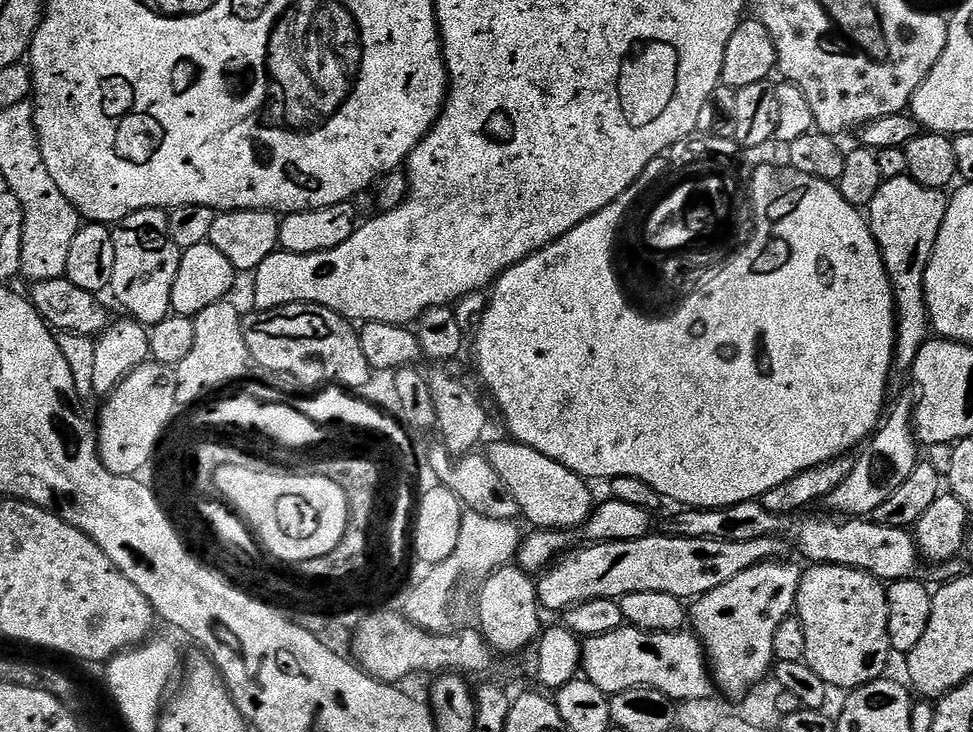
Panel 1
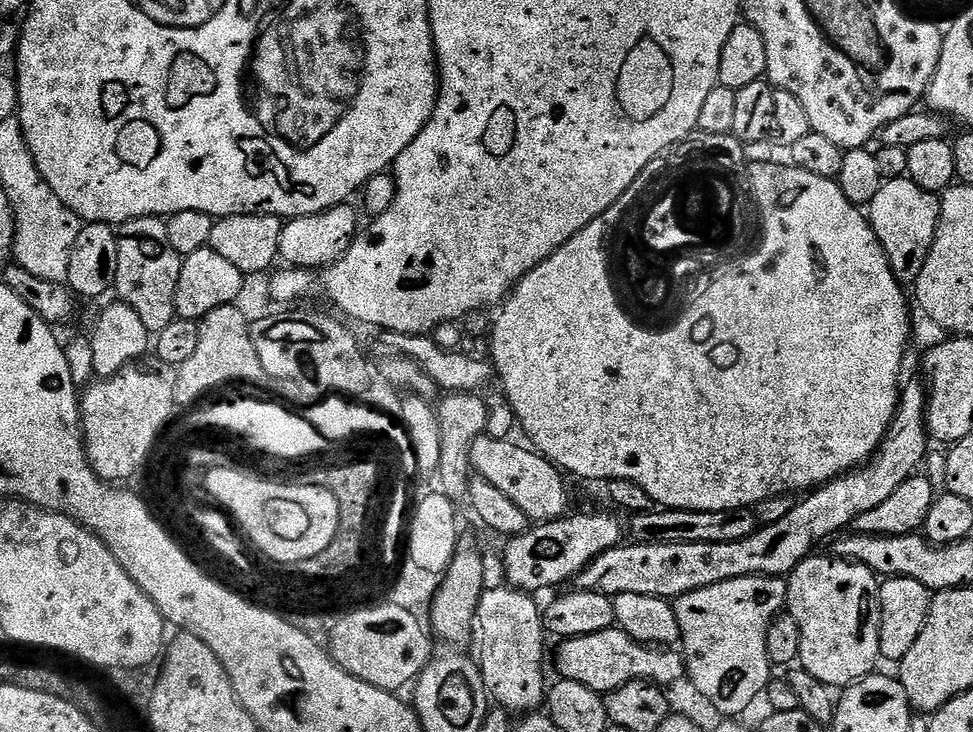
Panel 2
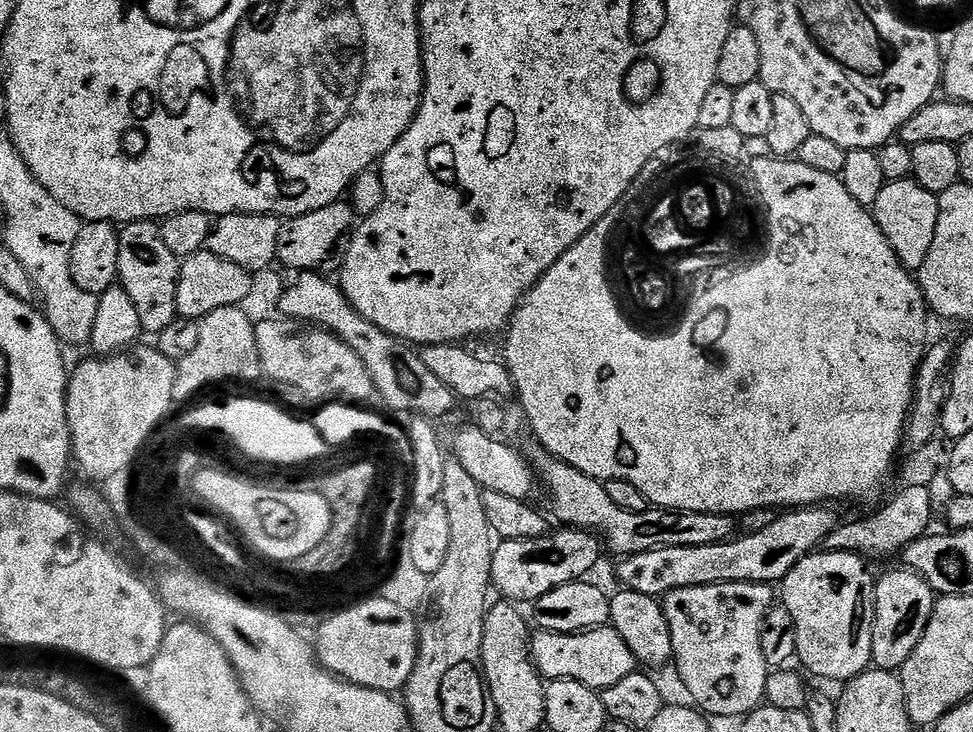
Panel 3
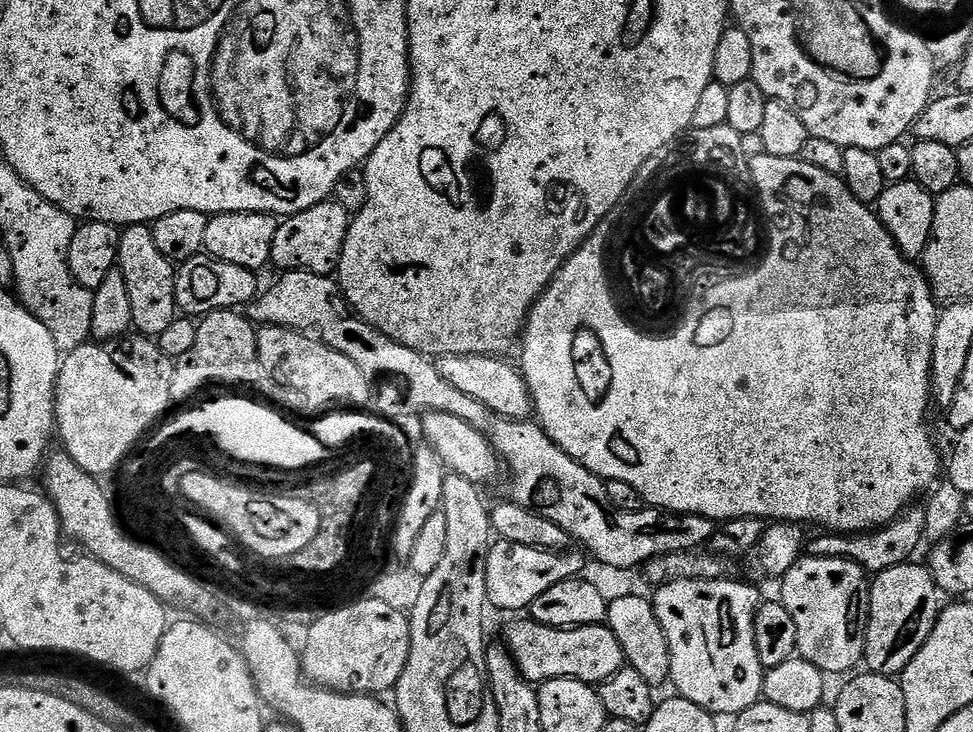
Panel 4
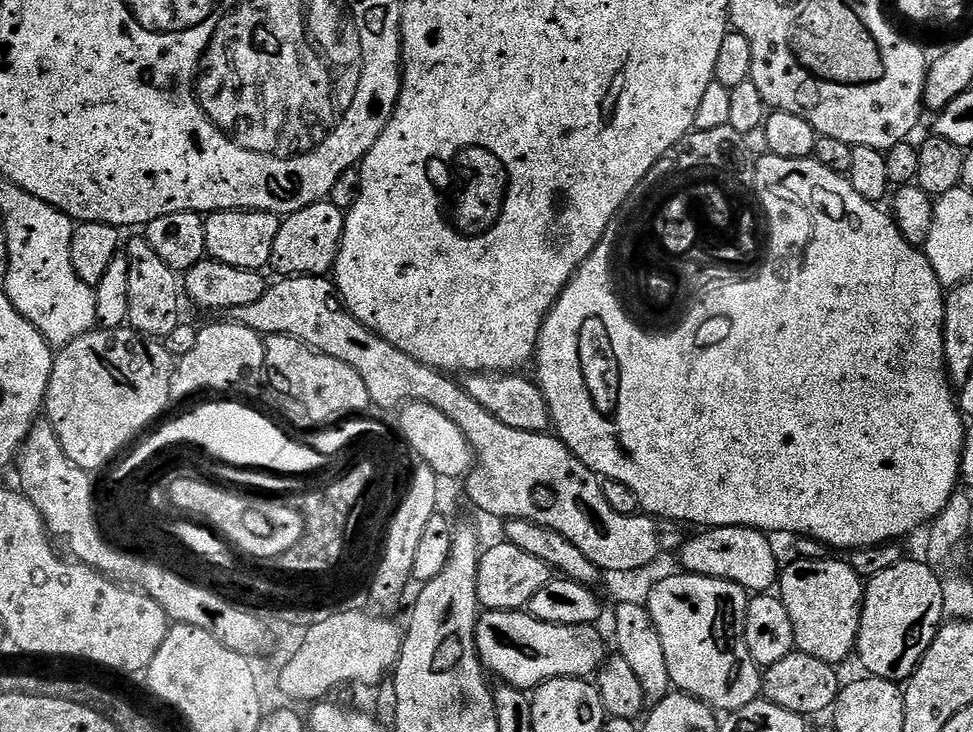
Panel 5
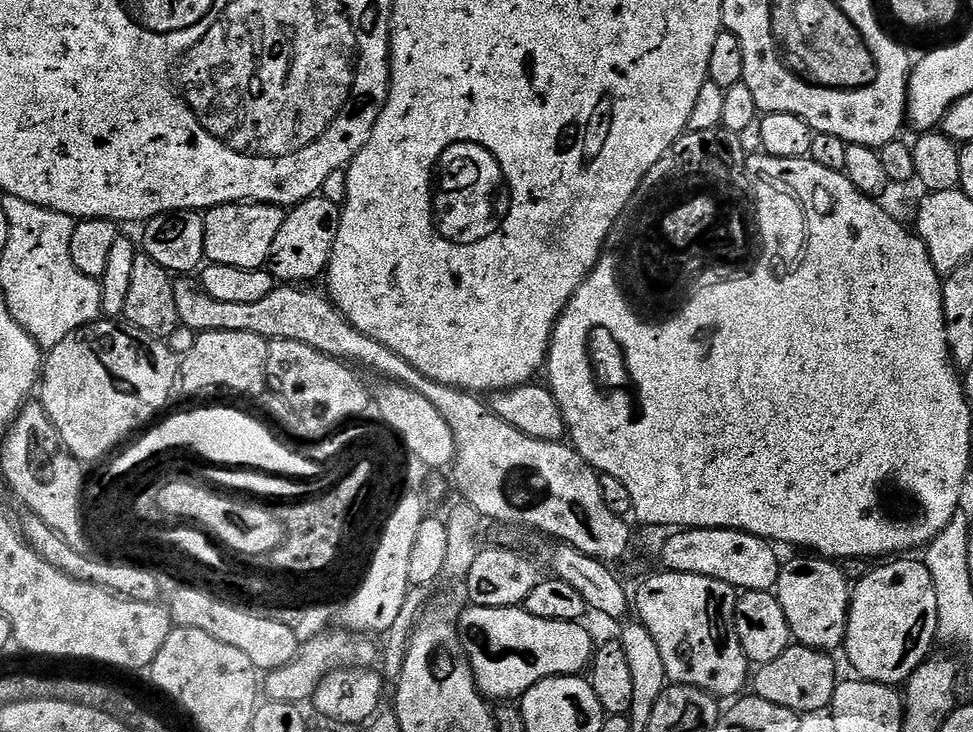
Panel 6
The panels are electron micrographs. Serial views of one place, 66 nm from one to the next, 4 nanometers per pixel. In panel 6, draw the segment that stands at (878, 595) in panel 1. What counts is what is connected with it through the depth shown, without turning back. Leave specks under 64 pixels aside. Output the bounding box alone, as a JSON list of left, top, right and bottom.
[774,554,852,653]

